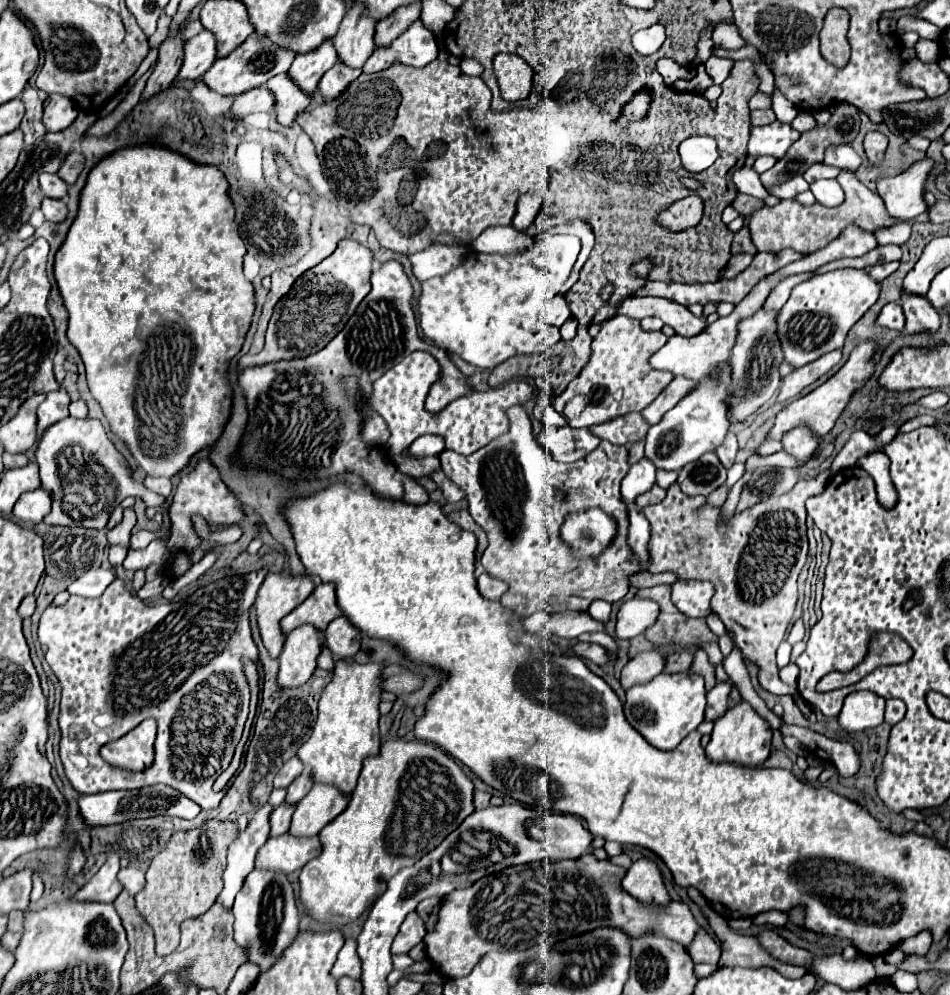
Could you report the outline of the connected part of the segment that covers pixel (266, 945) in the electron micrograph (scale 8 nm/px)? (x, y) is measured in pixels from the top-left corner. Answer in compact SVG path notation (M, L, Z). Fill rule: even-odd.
M252 870L244 880L242 890L236 894L232 914L234 914L234 940L246 952L248 962L260 968L260 974L268 972L280 958L280 954L296 940L300 916L286 874Z

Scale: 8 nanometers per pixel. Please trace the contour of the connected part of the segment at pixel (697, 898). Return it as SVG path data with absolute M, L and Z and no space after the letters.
M688 888L690 898L700 906L704 916L708 916L710 926L714 934L722 942L722 958L718 966L742 966L742 968L760 968L760 966L772 966L776 968L784 978L800 978L806 974L806 968L802 966L792 966L792 964L782 964L774 960L768 952L760 950L756 938L752 936L742 936L736 930L728 928L726 918L716 914L704 900L704 896L698 890Z

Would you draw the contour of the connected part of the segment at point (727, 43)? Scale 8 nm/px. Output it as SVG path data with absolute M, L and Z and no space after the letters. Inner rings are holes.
M720 22L718 28L712 32L714 46L724 48L724 50L740 50L746 42L738 36L738 28L734 22Z

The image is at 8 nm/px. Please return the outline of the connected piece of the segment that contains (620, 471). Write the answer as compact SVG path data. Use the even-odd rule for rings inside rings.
M520 405L507 410L510 416L510 430L490 442L488 446L476 450L476 452L464 456L451 450L444 450L438 457L444 474L464 492L468 504L470 504L470 516L476 524L484 528L488 534L488 548L482 556L482 564L486 572L494 578L500 578L508 584L508 592L500 598L502 606L508 606L510 610L516 610L520 616L530 616L538 610L588 610L588 602L594 598L604 598L608 602L622 600L628 592L628 576L634 572L640 572L640 566L632 558L632 550L628 550L626 544L626 528L628 528L628 510L622 502L620 494L620 482L630 470L628 462L628 448L616 446L606 440L600 442L596 450L592 450L586 458L562 464L554 462L548 450L540 446L532 436L532 422L526 414L526 410ZM588 508L600 508L604 510L614 522L616 522L616 536L604 548L598 556L588 558L576 558L572 548L560 540L560 528L568 514L574 514L576 510L588 510ZM604 554L612 554L612 570L610 560L606 560ZM526 572L536 572L530 580L526 578Z

